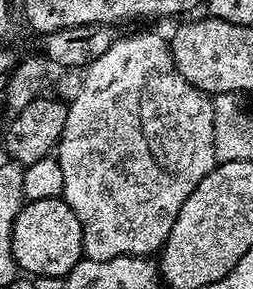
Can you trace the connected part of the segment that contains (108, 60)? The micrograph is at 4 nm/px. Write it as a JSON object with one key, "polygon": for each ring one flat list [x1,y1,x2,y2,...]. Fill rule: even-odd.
{"polygon":[[134,33,131,37,119,36,100,59,85,66,82,76,82,86,79,93,69,102,64,131,56,146,56,156,60,163,60,171,64,171,64,191,62,197,72,207,76,219,80,219,82,232,82,252,91,261,107,261,117,257,150,257,157,254,172,231,172,223,176,223,176,215,180,215,180,207,184,207,184,199,196,191,196,183,208,175,216,164,214,156,214,103,211,94,200,91,184,79,174,68,174,60,165,36,158,33]]}

